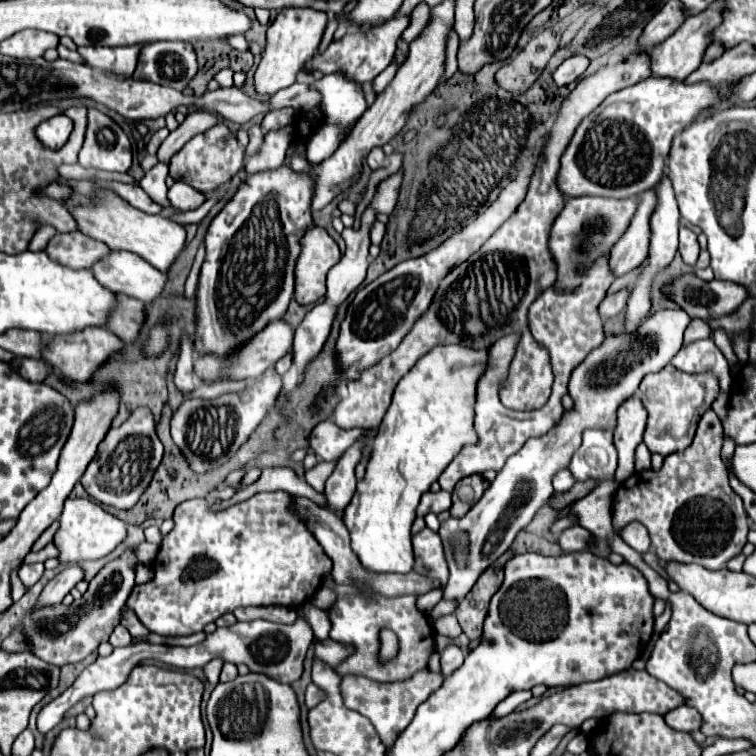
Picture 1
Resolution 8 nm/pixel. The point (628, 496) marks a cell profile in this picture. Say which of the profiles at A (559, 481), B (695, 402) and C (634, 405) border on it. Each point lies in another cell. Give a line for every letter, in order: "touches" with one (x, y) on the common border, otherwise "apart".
A: apart
B: touches (693, 436)
C: touches (628, 477)

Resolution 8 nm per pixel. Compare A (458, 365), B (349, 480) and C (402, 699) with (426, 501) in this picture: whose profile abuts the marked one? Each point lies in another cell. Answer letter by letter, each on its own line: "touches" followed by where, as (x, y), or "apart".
A: touches (419, 502)
B: apart
C: apart

